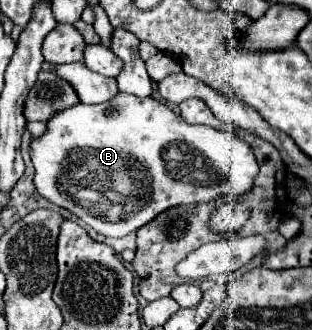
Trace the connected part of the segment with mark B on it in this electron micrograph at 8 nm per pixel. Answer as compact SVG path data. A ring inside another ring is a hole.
M121 91L105 103L77 103L51 115L45 133L41 137L33 137L29 153L35 167L33 181L37 191L51 203L75 213L81 221L105 237L125 237L173 205L189 205L213 201L219 195L237 197L247 193L253 187L253 179L259 169L249 145L233 133L225 133L209 125L187 125L165 103L153 97L135 97ZM83 187L91 189L91 195L87 195L91 197L91 203L79 201Z

